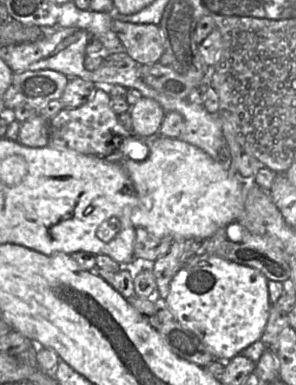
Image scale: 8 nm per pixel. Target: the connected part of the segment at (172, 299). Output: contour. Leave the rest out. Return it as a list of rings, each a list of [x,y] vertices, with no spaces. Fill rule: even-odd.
[[[194,255],[173,277],[165,301],[183,327],[193,332],[215,356],[227,362],[261,339],[271,303],[268,279],[257,269],[216,255]]]

